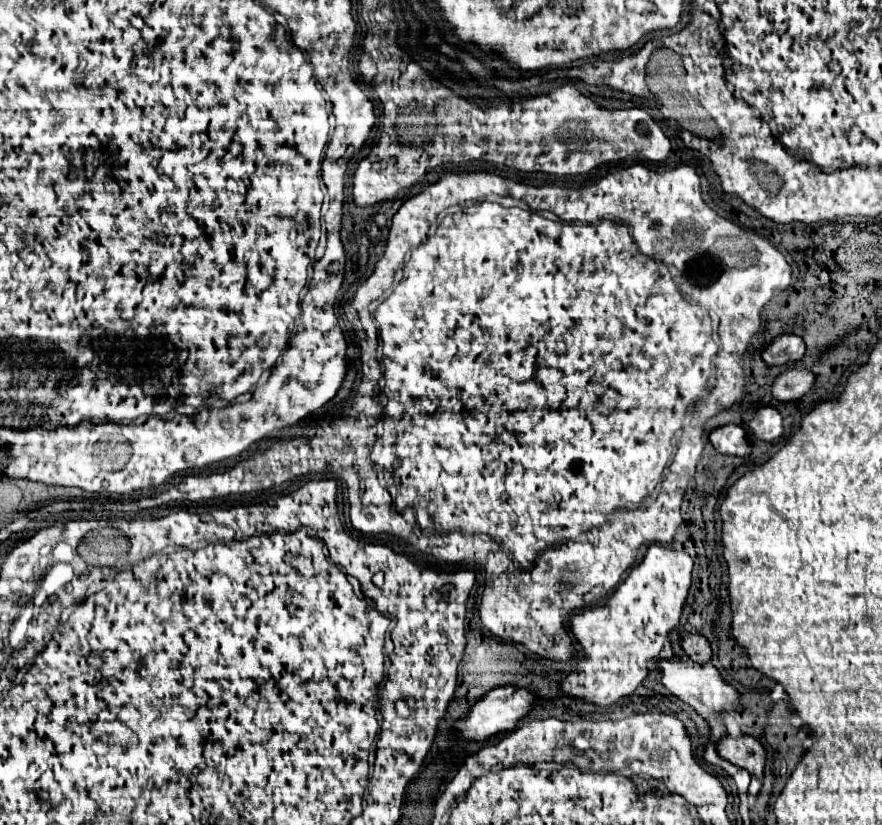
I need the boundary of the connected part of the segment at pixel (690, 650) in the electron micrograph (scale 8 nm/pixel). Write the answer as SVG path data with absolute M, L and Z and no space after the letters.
M683 634L681 648L697 664L707 664L711 660L711 646L701 634Z

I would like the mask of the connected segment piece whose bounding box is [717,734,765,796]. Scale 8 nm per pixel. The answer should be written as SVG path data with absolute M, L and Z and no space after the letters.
M725 734L717 744L717 754L739 768L745 768L751 774L749 790L753 796L757 796L763 782L765 748L747 734L741 738L733 738L731 734Z

